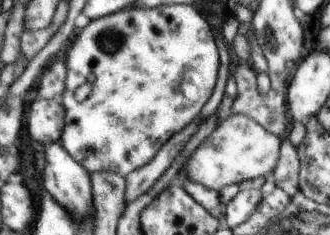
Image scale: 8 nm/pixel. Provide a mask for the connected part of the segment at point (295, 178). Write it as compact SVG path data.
M287 135L283 139L282 156L275 172L270 176L277 187L283 189L290 197L300 191L299 186L300 160L297 147L291 142Z

